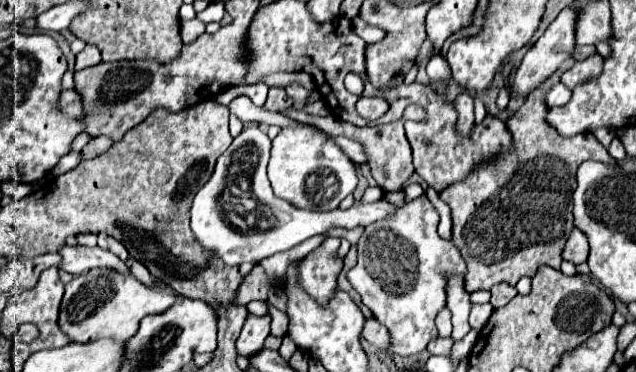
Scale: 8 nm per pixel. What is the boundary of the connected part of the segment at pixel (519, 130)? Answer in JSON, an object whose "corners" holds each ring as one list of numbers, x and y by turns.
{"corners":[[547,77,521,105,519,111,515,111,507,121,507,129,513,137,513,149,509,153,503,153,495,157,493,161,485,161,485,165,479,165,469,173,465,179,449,185,445,191,441,191,441,199,451,207,453,215,453,243,459,247,467,271,465,271,465,289,469,293,479,289,491,289,495,283,509,283,515,285,523,275,533,277,541,265,549,265,553,269,559,269,561,265,561,251,565,247,565,241,569,233,573,231,573,189,575,189,575,173,577,167,587,161,595,159,601,163,613,163,607,149,591,135,577,135,577,137,561,137,553,127,545,123,547,105,543,101,545,91,559,83,559,77]]}

